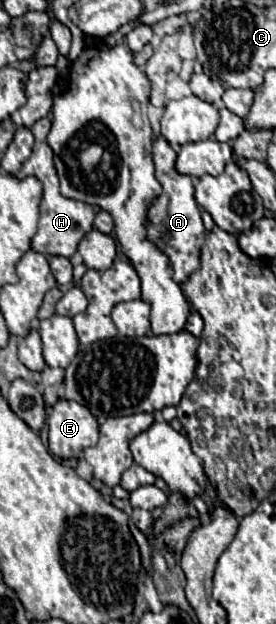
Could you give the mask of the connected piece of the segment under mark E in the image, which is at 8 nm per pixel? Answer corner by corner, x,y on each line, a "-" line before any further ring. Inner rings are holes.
59,399
49,417
49,451
59,459
79,457
85,447
99,439
99,425
91,411
77,401

